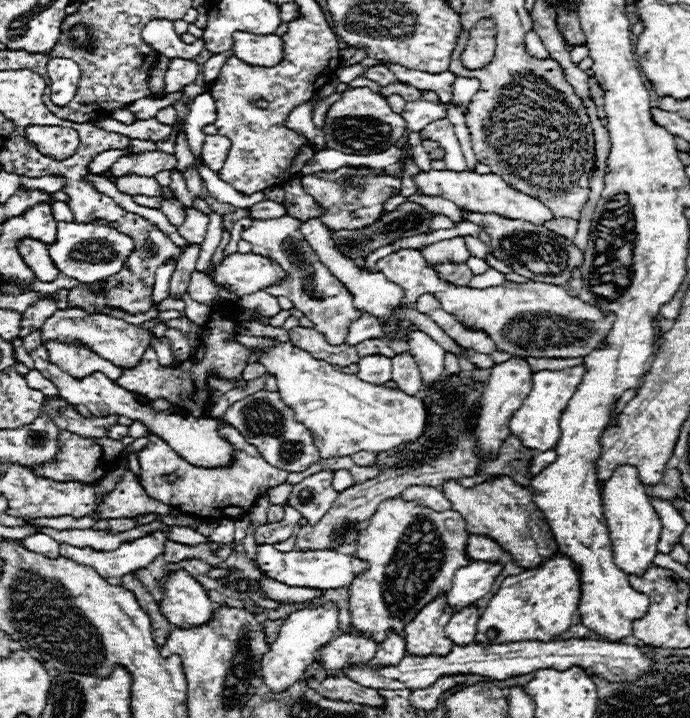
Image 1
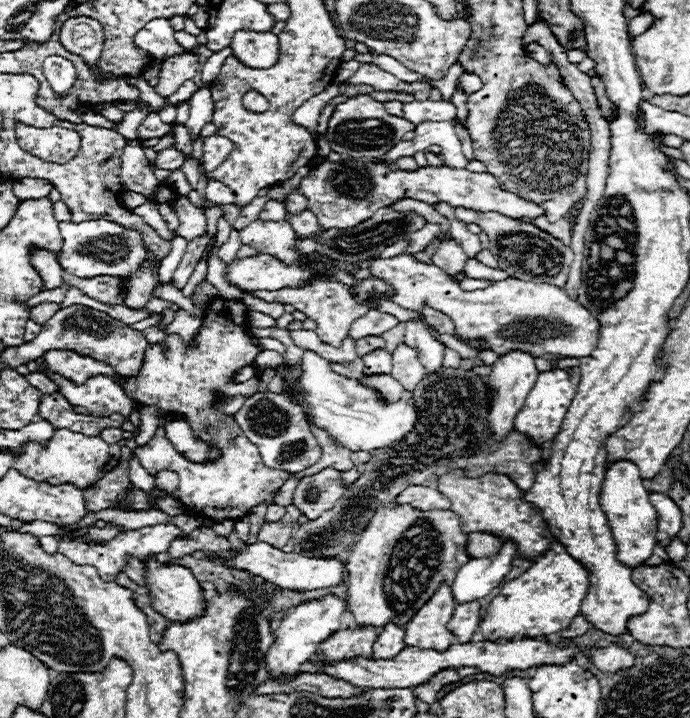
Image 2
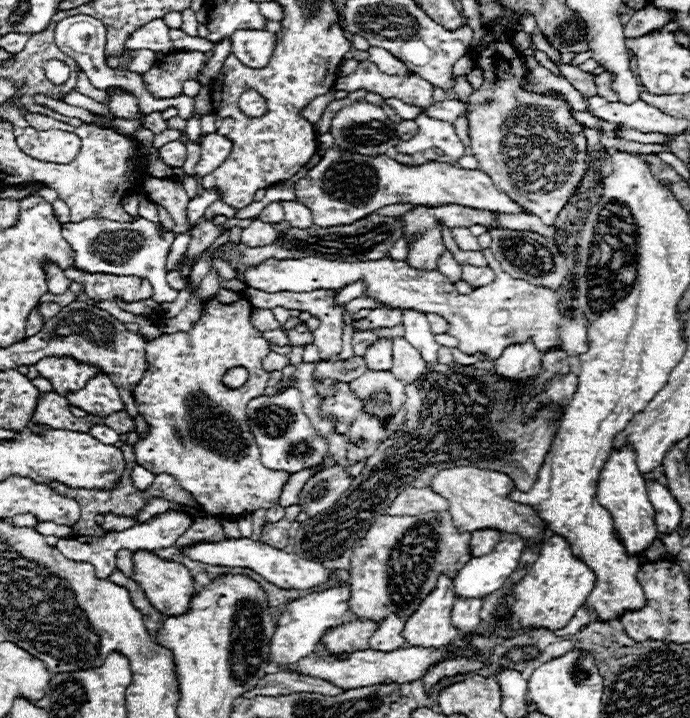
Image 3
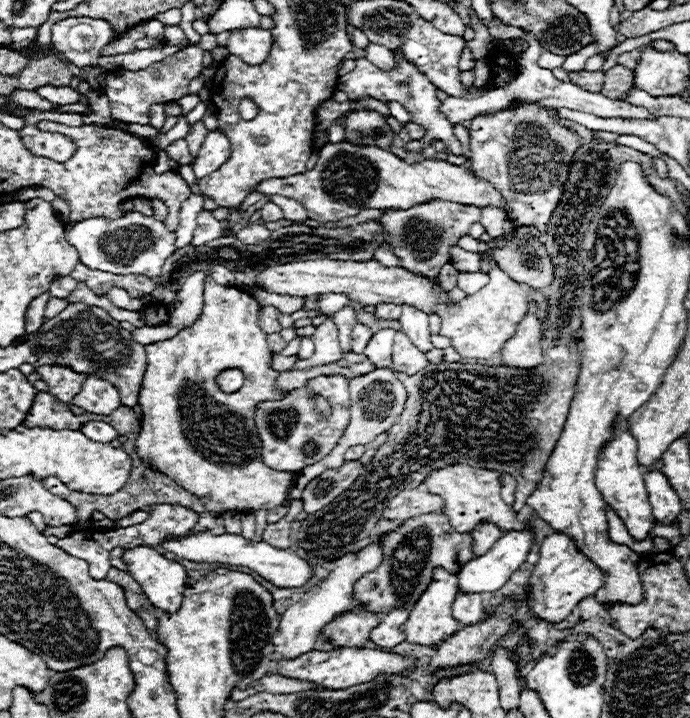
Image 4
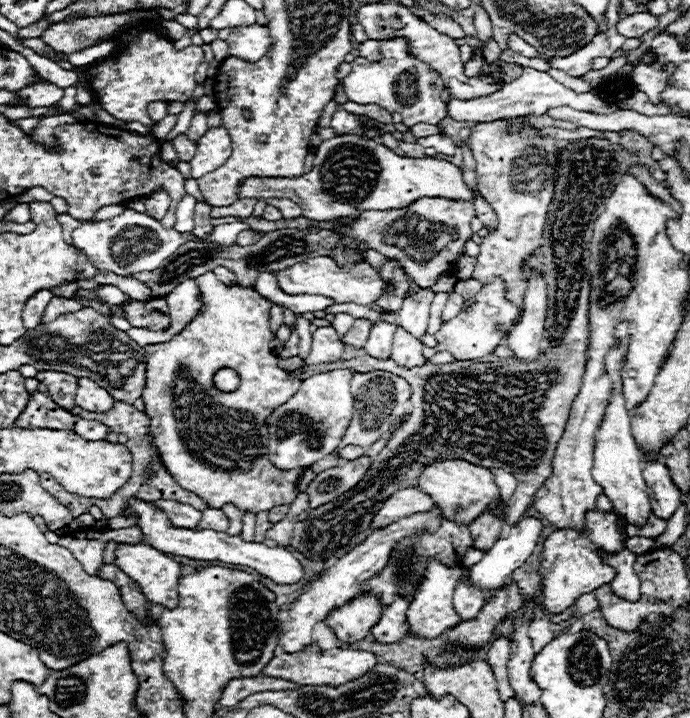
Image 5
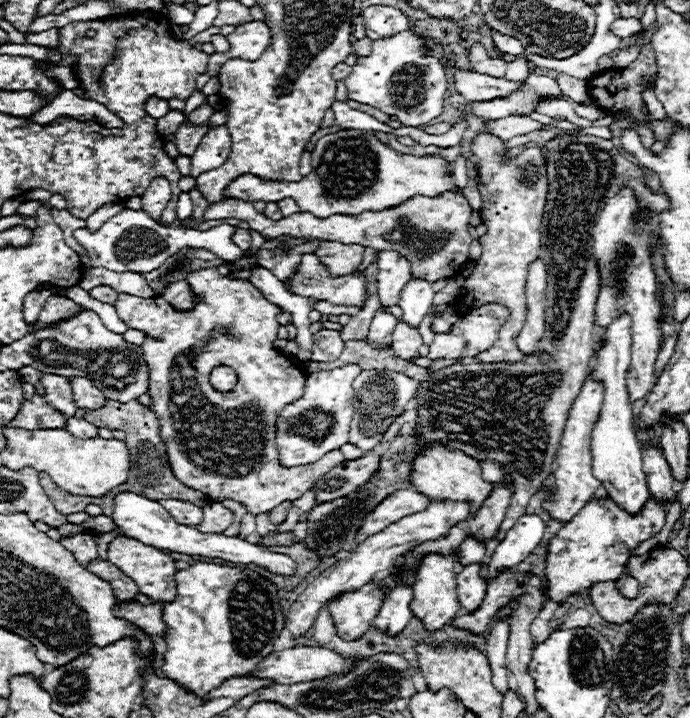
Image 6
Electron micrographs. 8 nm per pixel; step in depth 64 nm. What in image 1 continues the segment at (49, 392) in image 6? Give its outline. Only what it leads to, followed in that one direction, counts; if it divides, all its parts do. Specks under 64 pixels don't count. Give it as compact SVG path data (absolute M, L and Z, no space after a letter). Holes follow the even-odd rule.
M50 340L50 342L46 342L45 347L50 362L54 362L60 370L66 370L74 378L84 378L86 374L92 374L94 370L102 370L106 376L110 376L114 380L118 380L122 374L122 368L114 366L112 362L102 360L96 352L92 352L82 342L64 344L64 342Z

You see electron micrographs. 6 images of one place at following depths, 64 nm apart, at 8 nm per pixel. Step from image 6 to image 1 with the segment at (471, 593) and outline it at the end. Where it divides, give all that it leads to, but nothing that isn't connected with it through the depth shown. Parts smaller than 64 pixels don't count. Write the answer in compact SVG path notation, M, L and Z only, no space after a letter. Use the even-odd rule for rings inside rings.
M468 606L468 610L460 610L460 612L452 614L452 618L450 618L444 634L456 646L466 646L466 644L474 642L478 620L480 620L478 610L474 606Z

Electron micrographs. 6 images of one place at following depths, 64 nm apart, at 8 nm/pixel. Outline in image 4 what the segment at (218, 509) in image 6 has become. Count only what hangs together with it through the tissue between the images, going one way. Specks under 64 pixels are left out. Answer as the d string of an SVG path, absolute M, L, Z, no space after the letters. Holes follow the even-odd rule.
M202 512L196 526L190 530L192 534L196 532L206 532L210 530L212 534L222 534L224 532L224 524L222 524L222 516L214 514L214 512Z

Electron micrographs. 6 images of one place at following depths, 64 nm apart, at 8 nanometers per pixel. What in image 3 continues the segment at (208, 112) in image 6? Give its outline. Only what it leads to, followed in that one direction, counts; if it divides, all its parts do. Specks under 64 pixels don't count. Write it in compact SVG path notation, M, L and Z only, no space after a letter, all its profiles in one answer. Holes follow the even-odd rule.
M188 142L186 148L188 148L188 154L186 154L186 162L184 162L184 168L182 168L182 170L184 170L188 176L196 176L194 168L196 168L196 164L198 164L198 160L200 160L200 146Z

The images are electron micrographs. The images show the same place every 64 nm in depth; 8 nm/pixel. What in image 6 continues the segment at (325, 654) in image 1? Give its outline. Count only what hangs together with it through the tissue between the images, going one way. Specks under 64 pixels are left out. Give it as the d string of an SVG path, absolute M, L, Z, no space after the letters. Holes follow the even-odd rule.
M368 582L360 590L346 592L342 598L330 602L330 618L342 640L358 640L370 630L378 608L384 602L384 592L376 582Z

